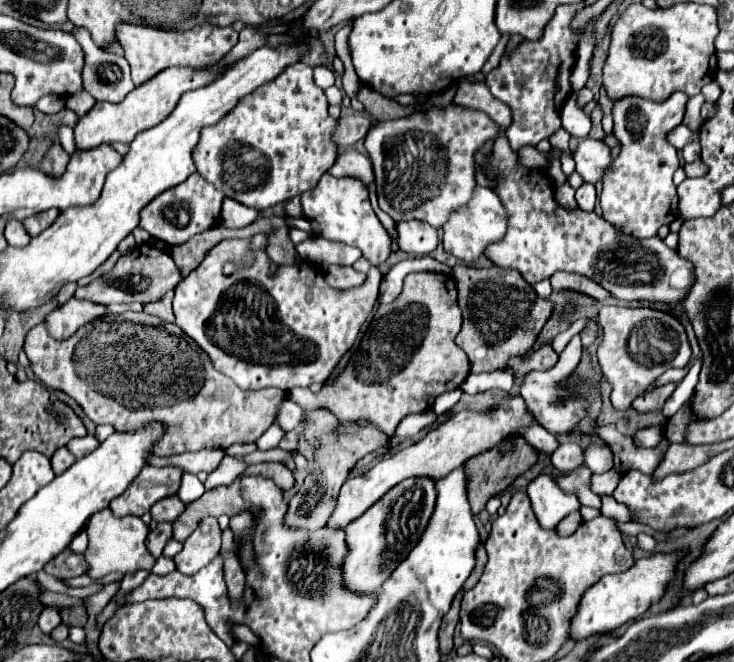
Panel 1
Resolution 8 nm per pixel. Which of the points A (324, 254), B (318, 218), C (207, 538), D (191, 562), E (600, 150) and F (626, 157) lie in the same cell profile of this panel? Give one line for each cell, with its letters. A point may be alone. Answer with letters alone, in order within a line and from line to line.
A
B
C D
E
F

